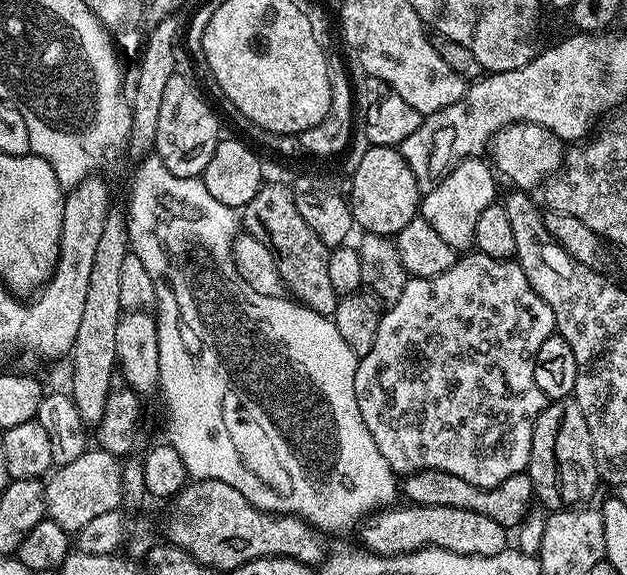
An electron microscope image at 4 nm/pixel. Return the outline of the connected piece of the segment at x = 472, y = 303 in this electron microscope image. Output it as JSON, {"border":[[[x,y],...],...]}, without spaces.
{"border":[[[476,250],[458,255],[451,270],[443,270],[443,274],[435,274],[431,278],[414,276],[406,279],[403,294],[399,294],[399,302],[388,305],[380,313],[380,317],[379,330],[375,330],[375,342],[371,345],[371,350],[367,350],[367,354],[357,361],[355,398],[359,402],[359,414],[363,414],[367,430],[371,430],[371,438],[375,438],[375,446],[379,446],[379,454],[387,458],[394,473],[447,470],[447,474],[455,474],[458,478],[463,478],[463,482],[471,482],[471,486],[490,488],[526,471],[531,454],[533,427],[547,403],[543,390],[535,386],[535,354],[539,346],[543,346],[543,342],[554,335],[557,323],[555,314],[551,314],[551,306],[547,306],[547,302],[543,302],[543,298],[535,294],[521,267],[513,260],[487,258],[487,254]]]}

